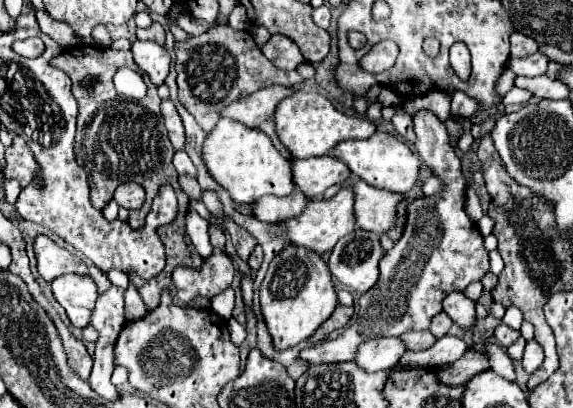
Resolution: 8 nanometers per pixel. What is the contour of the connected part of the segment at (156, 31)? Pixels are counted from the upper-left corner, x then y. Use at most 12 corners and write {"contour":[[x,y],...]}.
{"contour":[[154,22],[148,30],[138,30],[138,40],[164,44],[164,28]]}

